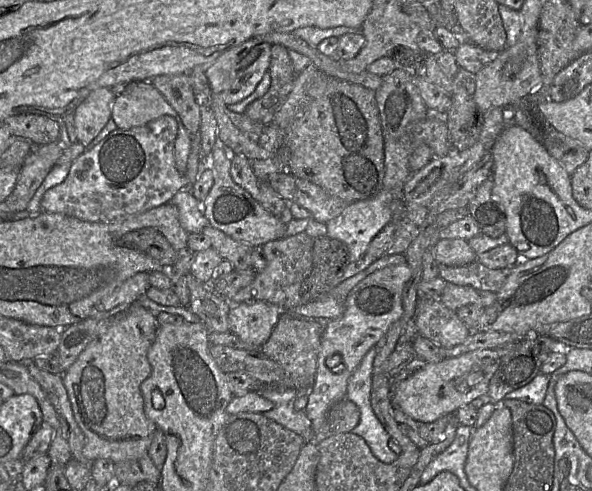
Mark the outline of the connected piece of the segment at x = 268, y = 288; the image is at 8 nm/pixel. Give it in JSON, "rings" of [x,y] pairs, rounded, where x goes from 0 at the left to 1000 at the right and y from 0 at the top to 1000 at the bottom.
{"rings":[[[515,473],[459,489],[443,501],[449,544],[432,558],[429,570],[405,589],[385,613],[404,619],[421,613],[446,613],[471,623],[478,633],[495,633],[510,619],[508,582],[527,548],[529,485]]]}

